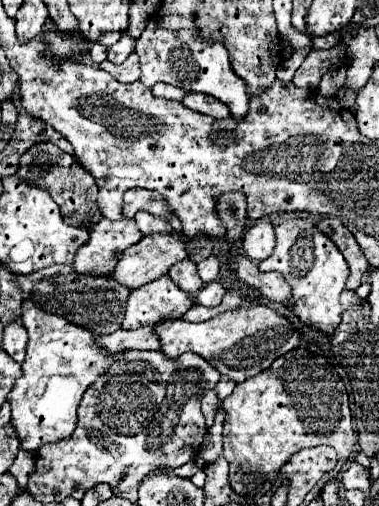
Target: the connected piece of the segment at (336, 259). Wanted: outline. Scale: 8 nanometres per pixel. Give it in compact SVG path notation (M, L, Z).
M301 213L297 219L289 219L275 229L277 247L259 269L263 273L277 271L291 285L291 303L287 305L293 315L307 327L313 327L325 335L331 335L341 323L341 303L339 295L349 277L349 267L341 255L341 251L327 239L327 235L315 231L315 223L311 215Z

